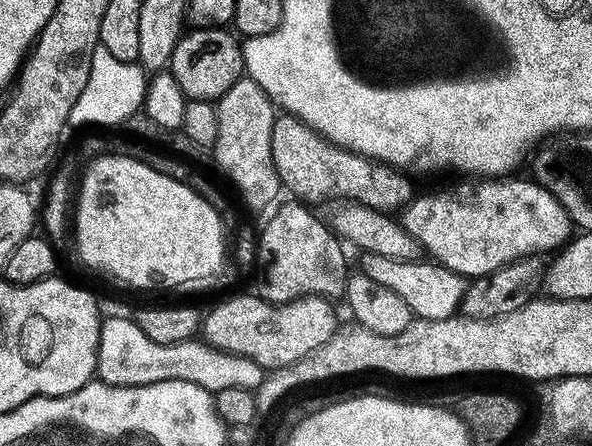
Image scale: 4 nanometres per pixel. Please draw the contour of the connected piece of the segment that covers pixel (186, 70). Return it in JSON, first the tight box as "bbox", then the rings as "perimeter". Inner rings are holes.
{"bbox":[167,27,245,103],"perimeter":[[[193,27],[182,33],[167,69],[175,75],[175,83],[179,83],[188,100],[216,103],[245,73],[242,42],[229,31],[225,27]]]}

